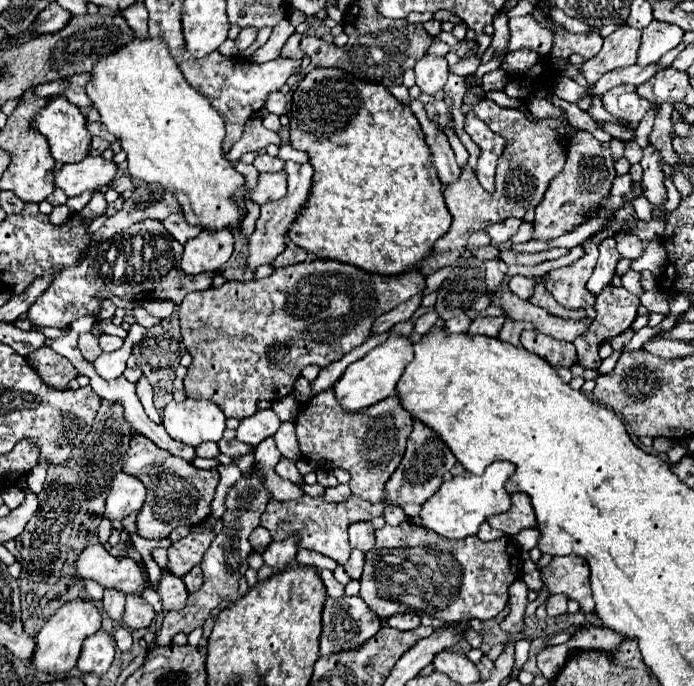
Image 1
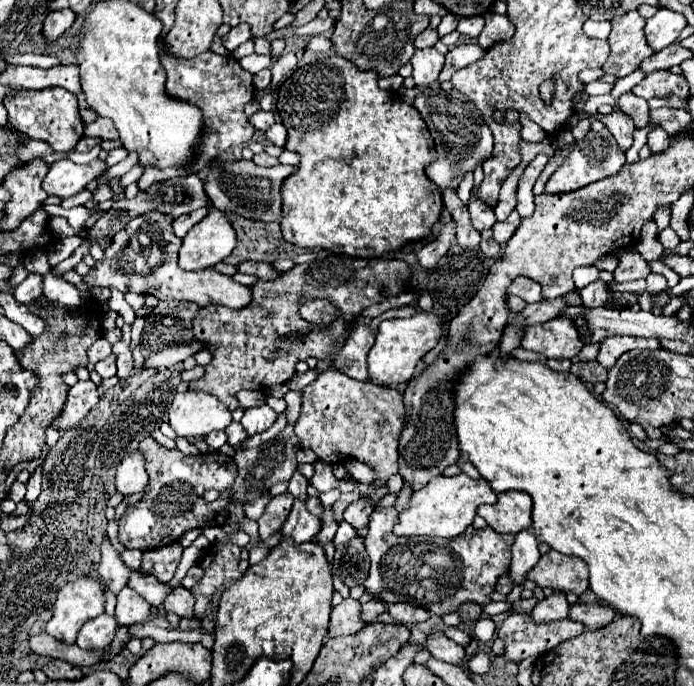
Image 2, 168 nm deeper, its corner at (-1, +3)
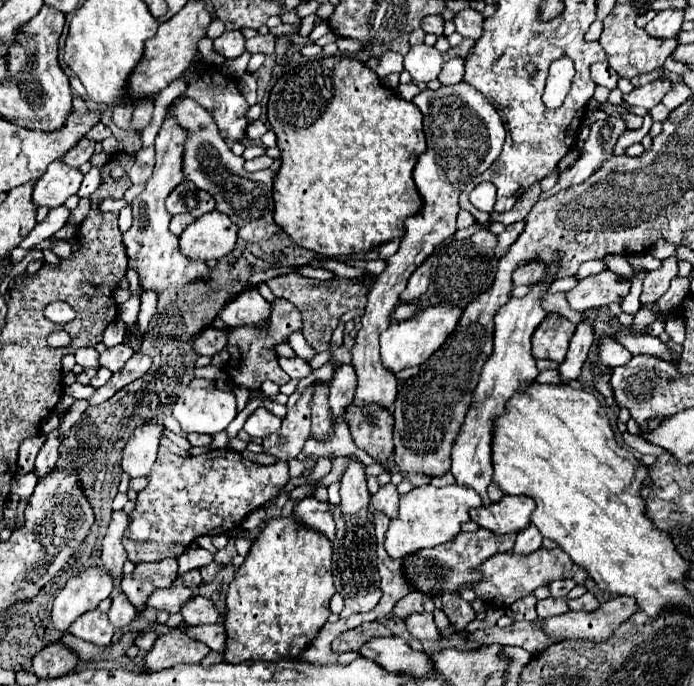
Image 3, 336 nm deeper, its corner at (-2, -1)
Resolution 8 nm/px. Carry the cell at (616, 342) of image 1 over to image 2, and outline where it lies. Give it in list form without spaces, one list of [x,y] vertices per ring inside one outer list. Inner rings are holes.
[[[606,337],[600,345],[600,353],[596,357],[596,361],[604,367],[610,369],[616,359],[632,349],[660,349],[662,345],[658,345],[658,341],[654,339],[642,339],[642,337]]]

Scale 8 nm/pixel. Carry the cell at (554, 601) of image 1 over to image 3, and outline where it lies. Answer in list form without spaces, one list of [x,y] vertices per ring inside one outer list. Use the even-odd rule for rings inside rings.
[[[547,597],[543,601],[537,603],[537,615],[539,619],[547,619],[547,617],[555,617],[555,615],[563,615],[567,613],[567,599],[555,599],[555,597]]]

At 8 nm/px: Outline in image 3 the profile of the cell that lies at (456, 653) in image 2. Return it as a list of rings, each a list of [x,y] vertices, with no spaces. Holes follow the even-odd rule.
[[[413,613],[411,617],[405,619],[407,623],[407,631],[417,637],[419,641],[441,641],[439,637],[439,629],[435,627],[433,615],[431,613]]]

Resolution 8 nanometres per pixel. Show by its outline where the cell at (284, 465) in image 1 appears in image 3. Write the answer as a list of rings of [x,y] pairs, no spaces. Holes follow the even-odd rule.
[[[305,497],[297,503],[295,515],[299,521],[303,521],[303,525],[321,531],[329,539],[335,539],[335,521],[333,513],[329,511],[329,503],[323,503],[315,497]]]

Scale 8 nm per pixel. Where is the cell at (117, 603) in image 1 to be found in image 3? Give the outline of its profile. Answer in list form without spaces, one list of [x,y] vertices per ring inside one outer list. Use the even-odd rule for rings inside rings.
[[[113,511],[113,519],[111,519],[111,525],[109,525],[109,531],[107,535],[103,537],[103,549],[101,549],[101,561],[103,561],[103,567],[115,577],[119,579],[123,575],[123,563],[127,559],[127,553],[123,549],[123,531],[127,529],[129,525],[129,515],[123,513],[123,511]]]

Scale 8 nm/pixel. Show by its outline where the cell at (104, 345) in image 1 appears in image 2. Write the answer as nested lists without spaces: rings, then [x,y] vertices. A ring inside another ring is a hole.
[[[100,337],[100,339],[88,349],[88,361],[90,361],[90,363],[98,363],[98,361],[106,359],[110,353],[112,353],[112,345],[110,345],[104,337]]]

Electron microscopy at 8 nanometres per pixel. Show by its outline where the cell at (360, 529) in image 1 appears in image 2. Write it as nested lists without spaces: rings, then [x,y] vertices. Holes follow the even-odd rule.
[[[362,497],[360,501],[352,503],[350,509],[344,511],[344,521],[360,531],[360,529],[368,527],[368,517],[370,517],[372,509],[374,509],[374,505],[370,501],[366,501],[366,497]]]

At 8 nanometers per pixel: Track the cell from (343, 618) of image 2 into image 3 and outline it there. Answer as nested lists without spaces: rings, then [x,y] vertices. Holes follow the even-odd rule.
[[[379,589],[373,593],[367,593],[363,597],[349,597],[349,599],[345,599],[345,609],[341,611],[341,617],[349,617],[353,613],[367,613],[367,611],[375,609],[379,599],[381,599]]]

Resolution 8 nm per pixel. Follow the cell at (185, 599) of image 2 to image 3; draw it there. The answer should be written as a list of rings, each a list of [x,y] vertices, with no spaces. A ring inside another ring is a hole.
[[[197,595],[189,603],[185,603],[181,609],[181,615],[193,627],[203,625],[203,623],[221,623],[223,621],[223,617],[215,609],[215,605],[201,595]]]

